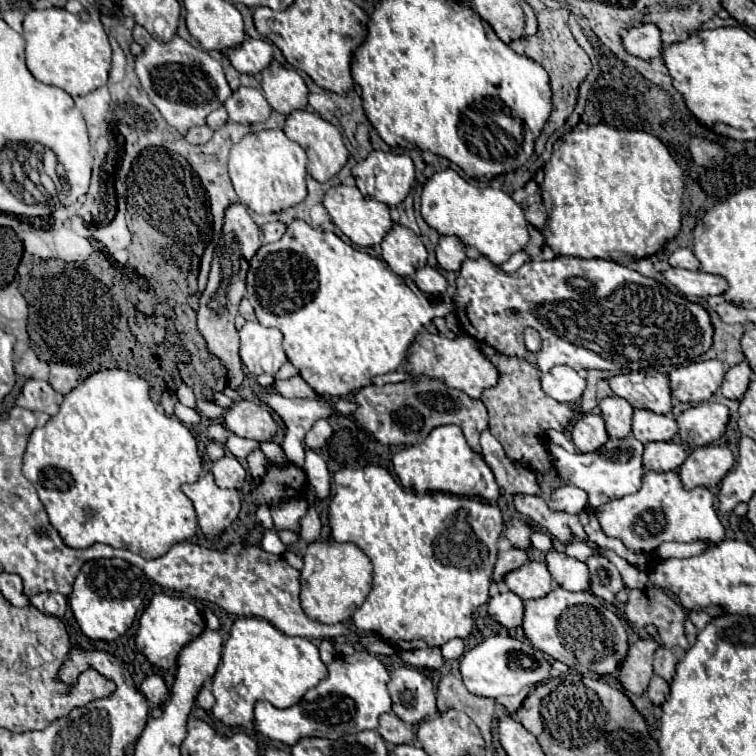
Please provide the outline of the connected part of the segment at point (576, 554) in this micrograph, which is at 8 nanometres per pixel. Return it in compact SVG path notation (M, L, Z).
M572 543L564 549L570 557L578 559L578 561L586 561L586 557L592 557L592 555L600 555L592 545L586 545L586 543Z

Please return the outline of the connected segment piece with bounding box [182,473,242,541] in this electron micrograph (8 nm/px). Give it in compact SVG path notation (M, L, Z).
M212 473L200 477L192 485L182 485L182 491L192 501L198 525L208 541L216 539L222 529L230 527L242 507L240 493L236 489L220 489L214 483Z

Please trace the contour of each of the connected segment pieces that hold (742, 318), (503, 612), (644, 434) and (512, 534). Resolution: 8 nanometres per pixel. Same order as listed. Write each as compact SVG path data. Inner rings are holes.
M722 295L708 297L706 307L710 311L716 311L722 317L722 321L726 321L726 323L746 323L746 321L750 321L750 311L748 309L730 305L730 301L726 301Z
M500 591L494 597L490 597L488 601L488 613L494 621L498 621L500 625L512 629L512 627L520 627L522 625L522 615L524 615L524 607L522 607L522 599L518 595L514 595L512 591Z
M636 411L632 417L632 433L638 441L672 441L678 425L672 415L656 415L652 411Z
M512 519L508 525L506 525L506 537L508 541L514 545L514 547L528 547L530 545L530 525L524 523L522 519Z

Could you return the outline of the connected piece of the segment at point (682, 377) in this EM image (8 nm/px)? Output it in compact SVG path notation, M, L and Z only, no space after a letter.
M718 359L676 367L668 375L672 397L684 403L708 401L720 387L724 373L726 373L726 365Z

